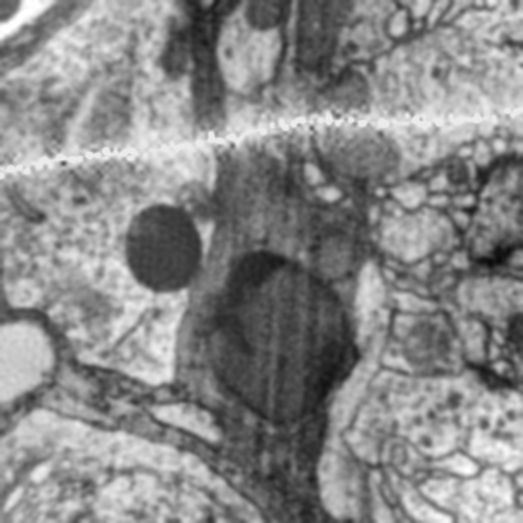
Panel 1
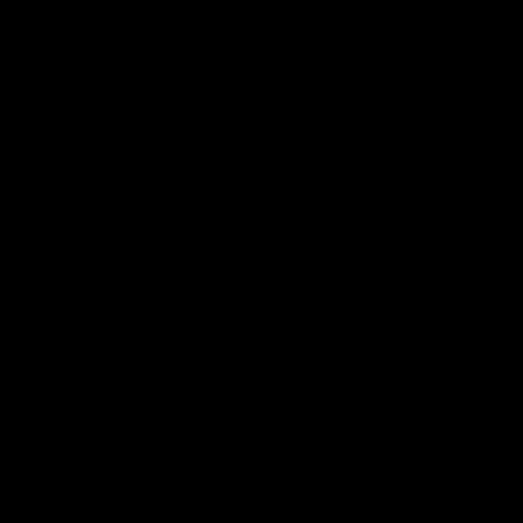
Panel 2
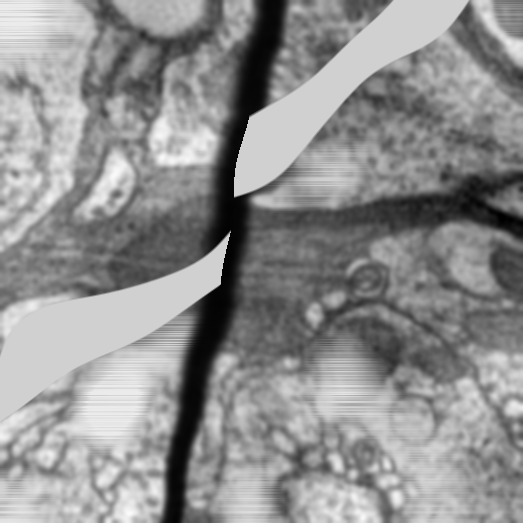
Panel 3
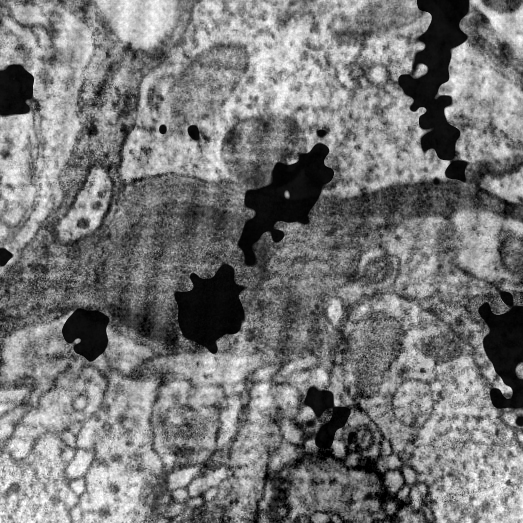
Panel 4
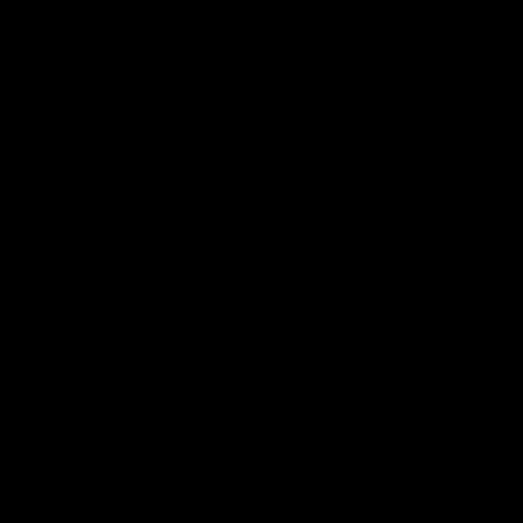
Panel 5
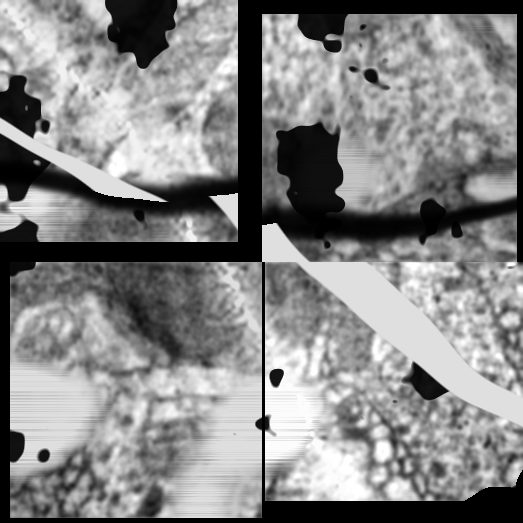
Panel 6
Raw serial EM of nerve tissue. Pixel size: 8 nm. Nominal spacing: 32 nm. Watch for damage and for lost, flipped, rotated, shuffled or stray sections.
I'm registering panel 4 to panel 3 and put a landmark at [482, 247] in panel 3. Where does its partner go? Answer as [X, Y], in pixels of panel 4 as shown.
[491, 235]

